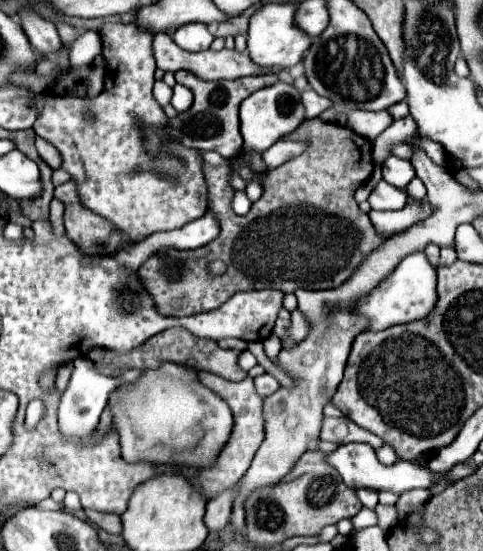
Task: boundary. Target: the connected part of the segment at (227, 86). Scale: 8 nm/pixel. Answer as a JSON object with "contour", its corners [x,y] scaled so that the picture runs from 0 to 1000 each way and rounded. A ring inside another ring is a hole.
{"contour":[[[373,127],[362,132],[369,152],[385,156],[400,169],[398,196],[369,207],[369,214],[348,218],[348,232],[356,250],[377,258],[385,269],[414,269],[414,272],[451,272],[464,287],[489,287],[501,272],[501,247],[497,247],[497,218],[493,218],[493,196],[505,178],[513,178],[522,167],[563,156],[576,149],[571,134],[551,138],[509,138],[489,145],[418,145],[406,134],[389,127]]]}

